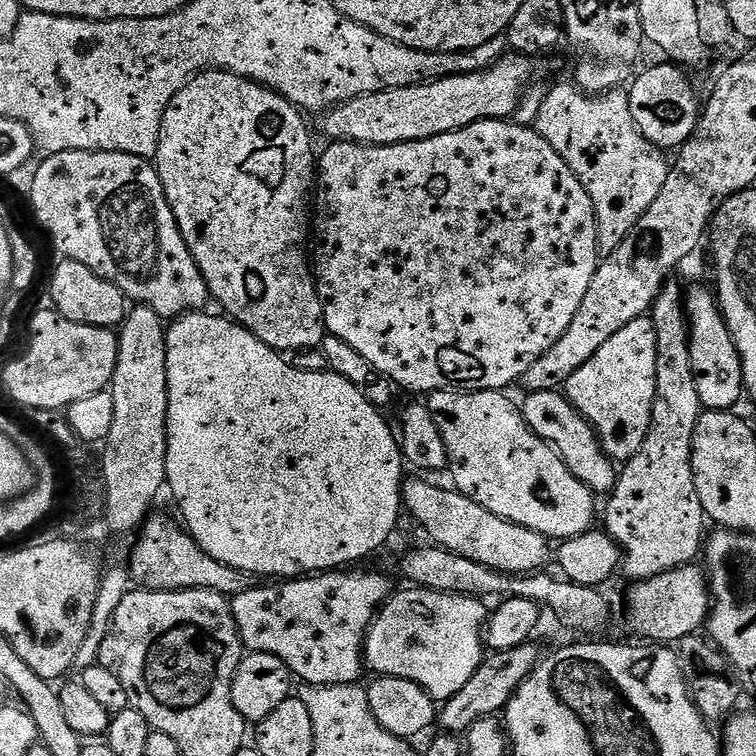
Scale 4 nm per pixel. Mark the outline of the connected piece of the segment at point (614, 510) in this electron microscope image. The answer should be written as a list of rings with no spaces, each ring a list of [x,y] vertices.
[[[675,282],[664,285],[656,301],[650,309],[650,319],[658,338],[658,366],[656,367],[656,397],[650,418],[650,430],[646,434],[646,442],[642,442],[642,450],[634,454],[619,469],[616,485],[607,497],[608,505],[603,505],[603,527],[608,535],[616,539],[622,553],[622,572],[629,576],[629,581],[649,580],[663,572],[680,568],[683,564],[693,563],[701,555],[702,541],[705,539],[704,524],[706,517],[704,507],[698,498],[698,486],[694,482],[692,469],[692,443],[694,430],[698,426],[698,418],[702,405],[698,398],[698,386],[694,386],[692,359],[688,349],[688,329],[684,311],[685,293]]]

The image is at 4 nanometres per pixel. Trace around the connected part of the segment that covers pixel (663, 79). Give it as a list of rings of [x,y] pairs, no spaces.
[[[663,63],[646,69],[644,73],[641,71],[631,81],[627,89],[630,114],[634,114],[638,130],[655,148],[679,150],[684,147],[685,142],[695,136],[702,104],[701,101],[696,101],[696,92],[688,81],[689,73],[674,63]]]

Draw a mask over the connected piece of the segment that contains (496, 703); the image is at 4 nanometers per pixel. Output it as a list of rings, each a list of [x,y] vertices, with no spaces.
[[[529,642],[522,646],[514,646],[510,650],[492,652],[474,674],[474,678],[470,678],[470,682],[466,682],[466,686],[462,686],[462,690],[458,690],[454,698],[443,701],[438,712],[439,727],[445,732],[464,734],[470,726],[474,726],[474,722],[503,713],[518,686],[542,659],[542,652],[534,645],[535,643]]]

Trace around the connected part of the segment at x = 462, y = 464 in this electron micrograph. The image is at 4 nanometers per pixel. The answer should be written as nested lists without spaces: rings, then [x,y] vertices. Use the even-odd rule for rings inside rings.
[[[449,390],[431,393],[426,403],[430,414],[434,414],[434,422],[438,422],[438,430],[442,430],[442,442],[446,442],[447,471],[452,472],[451,483],[455,491],[478,502],[478,506],[486,506],[490,514],[498,514],[498,518],[526,526],[556,542],[568,540],[593,527],[592,519],[598,516],[597,497],[583,482],[574,478],[574,474],[570,474],[566,462],[562,462],[560,455],[545,440],[534,435],[524,421],[524,413],[517,401],[515,404],[508,394],[503,391]]]

